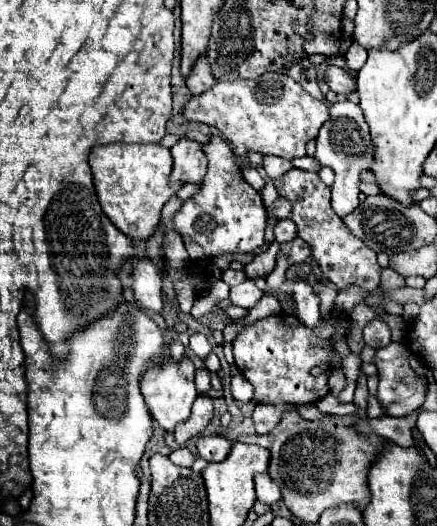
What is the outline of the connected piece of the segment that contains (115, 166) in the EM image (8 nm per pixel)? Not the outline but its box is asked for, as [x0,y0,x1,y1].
[89,143,181,239]

